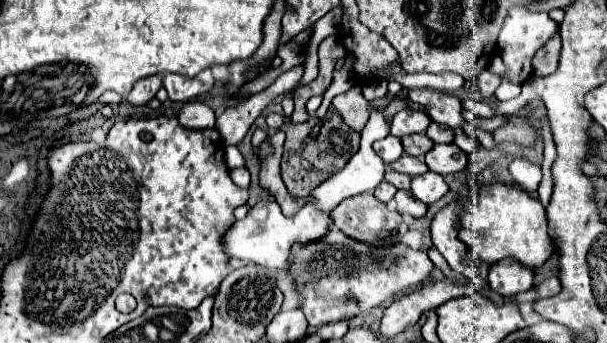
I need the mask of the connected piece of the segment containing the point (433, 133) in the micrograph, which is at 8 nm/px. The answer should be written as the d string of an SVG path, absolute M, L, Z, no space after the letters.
M431 123L425 131L435 143L453 143L453 129L451 127L445 127L445 125L439 125L439 123Z

